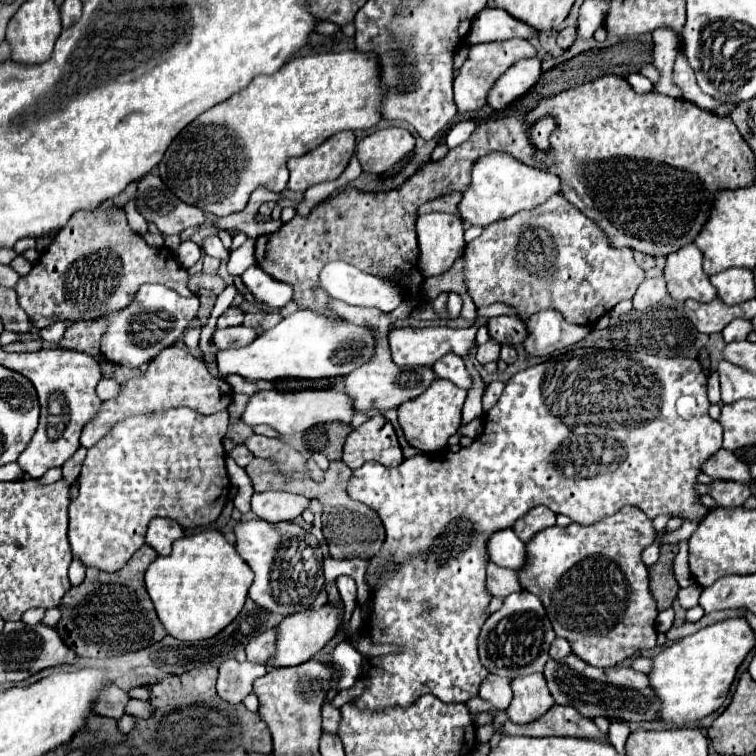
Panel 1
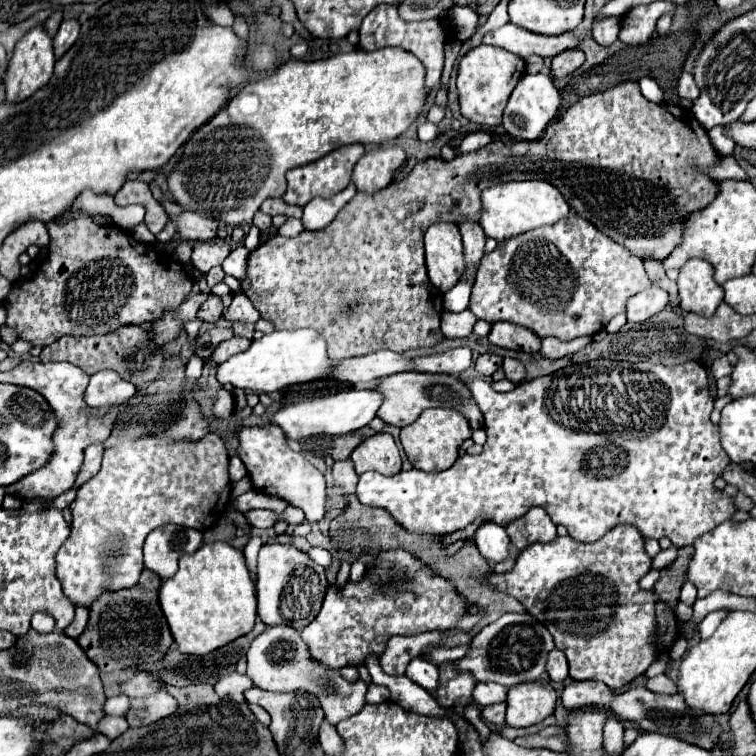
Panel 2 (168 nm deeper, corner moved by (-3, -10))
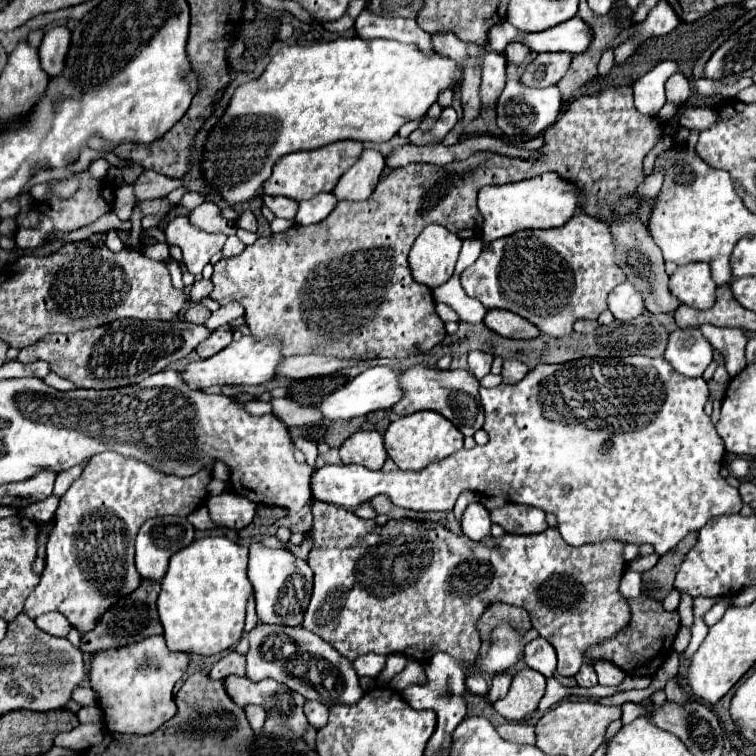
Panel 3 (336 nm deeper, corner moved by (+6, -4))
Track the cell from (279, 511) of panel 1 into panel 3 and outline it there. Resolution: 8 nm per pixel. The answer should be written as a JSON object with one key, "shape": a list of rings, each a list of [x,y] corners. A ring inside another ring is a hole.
{"shape":[[[232,493],[210,497],[206,507],[216,525],[230,527],[230,529],[242,529],[250,525],[256,513],[256,503],[248,501],[246,497],[232,495]]]}

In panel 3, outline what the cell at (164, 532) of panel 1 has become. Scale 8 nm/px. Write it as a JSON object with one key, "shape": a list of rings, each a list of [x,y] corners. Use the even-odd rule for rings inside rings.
{"shape":[[[186,517],[148,519],[136,537],[136,569],[142,577],[160,581],[168,559],[194,541],[194,527]]]}

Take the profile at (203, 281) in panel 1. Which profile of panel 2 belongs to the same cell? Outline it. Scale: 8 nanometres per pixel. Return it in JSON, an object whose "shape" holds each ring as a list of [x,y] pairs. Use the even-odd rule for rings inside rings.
{"shape":[[[209,295],[209,299],[205,301],[205,305],[197,311],[199,319],[205,323],[215,323],[221,315],[223,315],[223,303],[217,295]]]}

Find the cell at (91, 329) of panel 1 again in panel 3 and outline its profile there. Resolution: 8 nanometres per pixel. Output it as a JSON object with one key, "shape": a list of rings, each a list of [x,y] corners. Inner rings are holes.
{"shape":[[[124,319],[124,321],[112,321],[110,325],[84,329],[72,335],[46,335],[34,345],[24,347],[18,355],[18,361],[22,363],[32,363],[36,359],[48,361],[50,369],[56,375],[72,383],[78,383],[82,389],[84,387],[114,389],[114,387],[140,383],[142,379],[166,369],[170,363],[194,351],[208,337],[210,337],[210,329],[186,321],[162,323],[162,321]]]}

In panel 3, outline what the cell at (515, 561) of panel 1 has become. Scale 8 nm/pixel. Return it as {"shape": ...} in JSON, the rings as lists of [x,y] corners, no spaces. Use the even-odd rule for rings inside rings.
{"shape":[[[470,503],[462,515],[462,531],[472,541],[482,541],[490,537],[490,513],[480,503]]]}

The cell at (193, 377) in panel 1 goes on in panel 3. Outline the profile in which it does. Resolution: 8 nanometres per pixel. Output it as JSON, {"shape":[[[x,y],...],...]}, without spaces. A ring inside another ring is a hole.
{"shape":[[[80,463],[80,465],[76,465],[76,467],[72,467],[72,469],[68,469],[68,471],[62,471],[58,477],[56,477],[56,485],[54,485],[54,493],[60,497],[60,495],[64,495],[66,491],[68,491],[68,487],[80,477],[80,473],[82,473],[82,469],[84,469],[84,463]]]}

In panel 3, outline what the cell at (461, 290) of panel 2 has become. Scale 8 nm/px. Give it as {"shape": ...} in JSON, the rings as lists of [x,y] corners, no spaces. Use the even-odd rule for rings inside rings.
{"shape":[[[466,239],[462,243],[462,251],[460,251],[460,257],[458,257],[458,263],[456,263],[456,273],[460,275],[466,267],[470,267],[482,253],[482,241],[480,239]]]}

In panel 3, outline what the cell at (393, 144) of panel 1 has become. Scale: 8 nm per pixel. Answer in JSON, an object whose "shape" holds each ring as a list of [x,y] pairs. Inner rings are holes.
{"shape":[[[364,149],[356,163],[340,177],[338,185],[334,187],[334,195],[338,199],[348,201],[364,201],[376,189],[380,173],[386,165],[386,159],[376,149]]]}

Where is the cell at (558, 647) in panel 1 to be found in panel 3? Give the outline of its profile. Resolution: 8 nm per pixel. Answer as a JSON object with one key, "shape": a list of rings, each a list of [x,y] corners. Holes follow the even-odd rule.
{"shape":[[[542,637],[528,643],[528,649],[524,649],[524,661],[530,669],[542,673],[546,679],[552,677],[554,671],[556,671],[554,647]]]}

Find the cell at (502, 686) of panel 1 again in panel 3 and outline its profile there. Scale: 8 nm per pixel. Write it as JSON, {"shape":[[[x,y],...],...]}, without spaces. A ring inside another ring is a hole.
{"shape":[[[470,673],[468,679],[466,679],[466,689],[468,689],[472,695],[484,697],[484,695],[488,693],[488,683],[486,683],[486,679],[482,677],[482,673]]]}

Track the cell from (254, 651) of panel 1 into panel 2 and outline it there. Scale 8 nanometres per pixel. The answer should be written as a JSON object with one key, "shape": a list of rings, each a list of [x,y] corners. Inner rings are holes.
{"shape":[[[275,625],[267,627],[261,635],[257,635],[247,651],[247,677],[257,685],[259,689],[265,691],[295,691],[295,687],[301,687],[303,691],[317,695],[325,719],[331,725],[337,725],[343,719],[349,719],[361,707],[365,705],[365,693],[367,685],[365,681],[353,681],[349,683],[347,679],[341,679],[337,669],[331,667],[321,667],[311,655],[309,649],[305,647],[305,641],[301,639],[299,631],[289,627],[289,625]]]}

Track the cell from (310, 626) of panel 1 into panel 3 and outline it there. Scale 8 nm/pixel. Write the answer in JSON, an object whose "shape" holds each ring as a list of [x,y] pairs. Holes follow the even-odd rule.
{"shape":[[[314,501],[312,503],[312,515],[314,515],[314,523],[310,529],[310,535],[314,539],[314,547],[308,555],[308,565],[314,571],[314,593],[312,593],[312,601],[306,609],[302,627],[316,633],[320,639],[324,639],[326,643],[330,643],[338,653],[342,653],[342,657],[346,657],[348,661],[354,661],[358,655],[366,655],[366,653],[378,653],[378,655],[392,655],[392,653],[400,653],[406,655],[408,659],[416,659],[420,663],[428,663],[428,657],[432,657],[432,653],[438,651],[446,651],[452,653],[454,657],[464,657],[464,661],[472,661],[472,657],[476,657],[478,649],[480,649],[480,635],[476,631],[476,617],[480,617],[480,613],[494,601],[502,601],[508,605],[518,605],[524,607],[530,613],[530,621],[532,627],[540,633],[540,637],[544,637],[548,643],[552,643],[556,655],[558,655],[558,673],[564,677],[572,677],[578,673],[578,669],[582,665],[592,665],[594,671],[598,673],[598,681],[600,685],[620,685],[626,677],[626,673],[616,667],[610,661],[604,659],[590,659],[586,657],[586,649],[594,647],[606,639],[612,639],[614,635],[618,635],[628,623],[630,623],[630,605],[628,599],[620,593],[620,579],[626,571],[626,559],[624,559],[624,541],[620,539],[604,539],[600,543],[588,543],[588,545],[580,545],[580,547],[572,547],[568,545],[562,535],[558,533],[558,529],[546,529],[538,535],[510,535],[506,533],[500,539],[488,539],[488,541],[468,541],[468,537],[456,537],[454,533],[450,533],[448,529],[444,529],[442,525],[428,525],[424,521],[388,521],[386,525],[378,527],[374,525],[374,521],[364,521],[358,519],[352,511],[336,507],[336,505],[328,505],[328,503],[320,503]]]}

